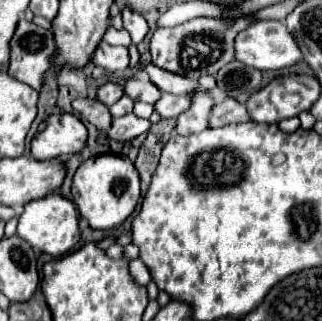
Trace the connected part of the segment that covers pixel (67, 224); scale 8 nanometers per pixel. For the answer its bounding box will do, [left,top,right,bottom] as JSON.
[17,193,79,257]

